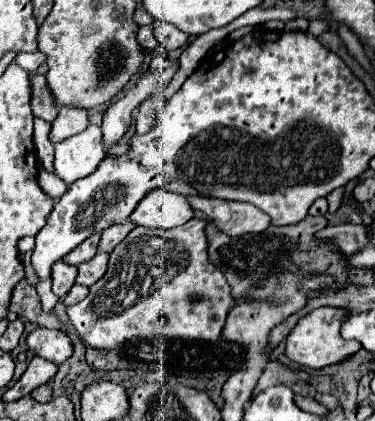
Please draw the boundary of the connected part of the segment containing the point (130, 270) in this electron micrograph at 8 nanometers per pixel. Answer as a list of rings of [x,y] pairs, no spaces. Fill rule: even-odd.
[[[192,218],[190,222],[172,230],[136,226],[112,250],[108,270],[90,288],[90,294],[82,302],[66,308],[70,324],[76,328],[76,332],[80,332],[80,338],[94,348],[116,348],[128,338],[134,338],[134,336],[150,338],[154,334],[216,342],[224,328],[228,308],[234,300],[224,274],[220,274],[220,270],[208,258],[208,238],[204,228],[206,228],[206,222],[198,218]],[[192,292],[200,292],[204,298],[200,302],[190,302],[188,296]]]

